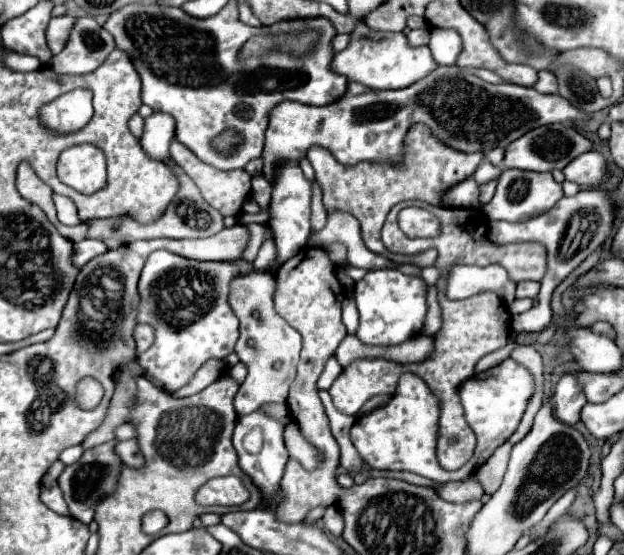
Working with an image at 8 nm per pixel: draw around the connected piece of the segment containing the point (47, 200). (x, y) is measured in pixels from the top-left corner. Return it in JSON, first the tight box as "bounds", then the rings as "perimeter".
{"bounds":[17,163,59,229],"perimeter":[[[21,163],[17,169],[17,191],[23,199],[37,203],[37,207],[47,215],[47,219],[59,229],[59,221],[55,217],[55,203],[53,191],[33,173],[29,163]]]}

